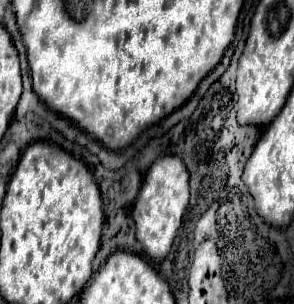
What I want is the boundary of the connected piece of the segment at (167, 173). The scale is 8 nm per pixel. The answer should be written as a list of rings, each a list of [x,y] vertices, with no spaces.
[[[172,154],[156,158],[144,178],[144,184],[132,208],[132,220],[136,224],[136,238],[142,242],[144,252],[156,262],[160,262],[170,252],[176,232],[180,228],[182,216],[188,206],[188,198],[190,198],[188,172],[186,172],[184,162]]]

